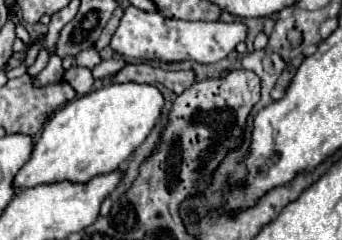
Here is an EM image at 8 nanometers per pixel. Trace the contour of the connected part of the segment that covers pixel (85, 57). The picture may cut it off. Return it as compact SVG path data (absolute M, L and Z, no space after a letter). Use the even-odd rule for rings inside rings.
M89 47L89 49L81 51L75 59L77 59L77 65L87 67L87 69L93 69L95 65L99 65L99 63L101 63L101 57L99 57L99 53L97 53L93 47Z

